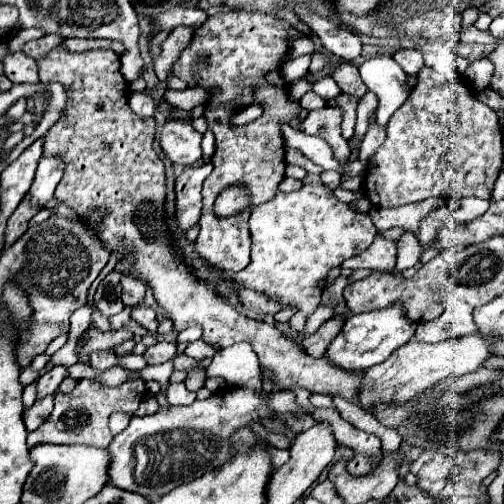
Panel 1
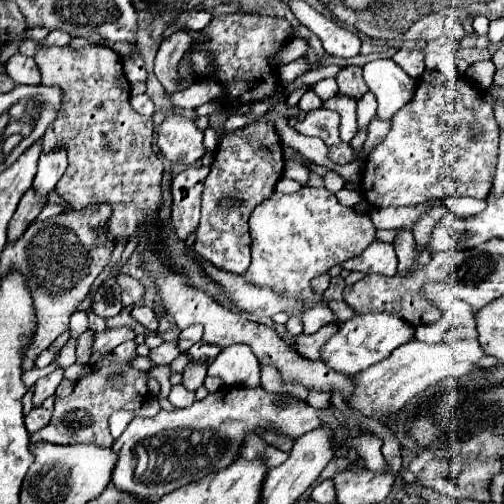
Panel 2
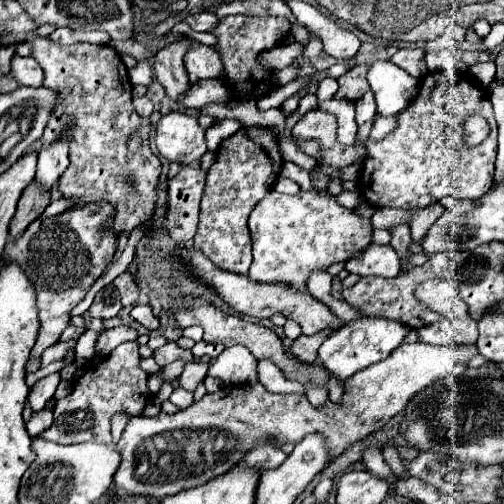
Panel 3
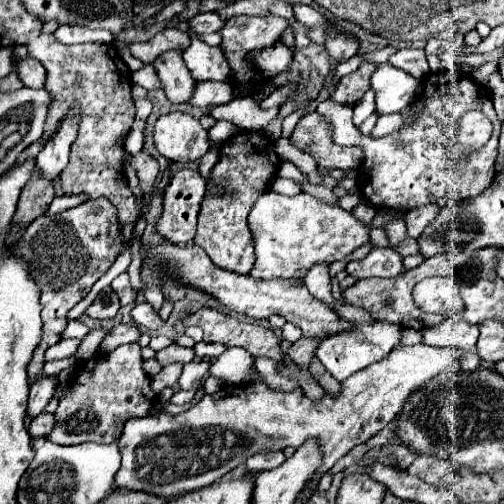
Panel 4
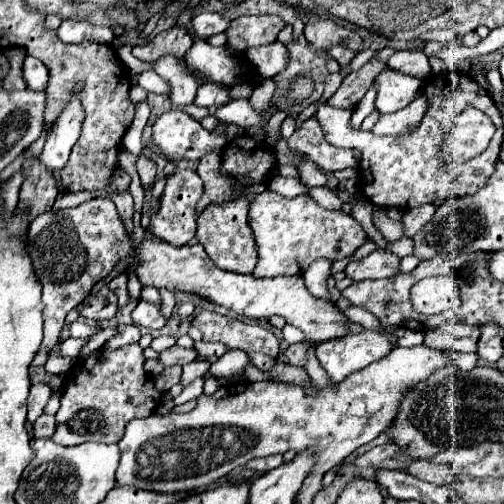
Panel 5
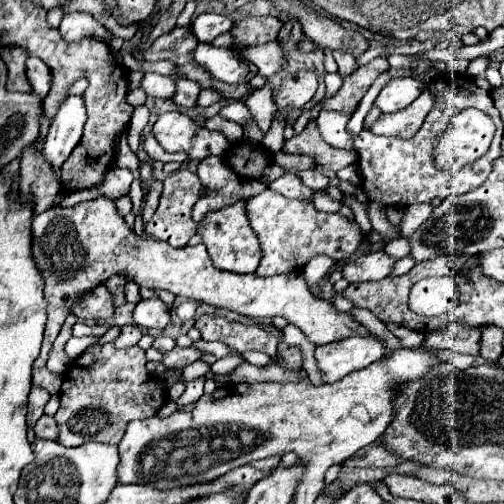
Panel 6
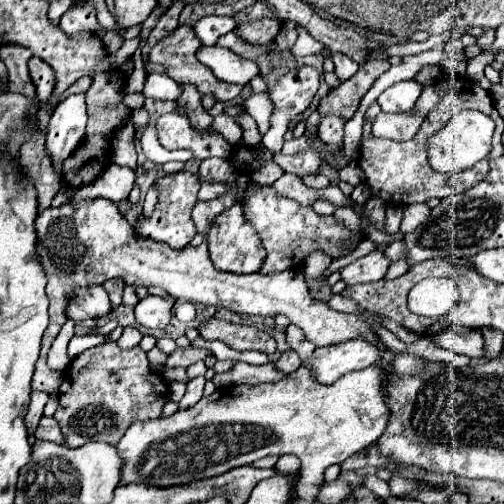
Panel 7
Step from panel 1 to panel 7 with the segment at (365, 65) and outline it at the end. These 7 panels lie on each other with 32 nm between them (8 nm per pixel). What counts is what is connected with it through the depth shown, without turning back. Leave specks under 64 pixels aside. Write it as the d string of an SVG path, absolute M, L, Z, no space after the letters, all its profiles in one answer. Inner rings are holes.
M418 80L396 82L378 96L378 104L382 112L408 112L418 100L420 92L422 84Z

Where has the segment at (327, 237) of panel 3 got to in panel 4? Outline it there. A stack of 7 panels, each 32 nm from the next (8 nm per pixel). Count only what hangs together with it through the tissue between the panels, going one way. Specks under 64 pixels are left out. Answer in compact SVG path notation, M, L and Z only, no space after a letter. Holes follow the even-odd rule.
M268 190L254 204L248 216L248 226L252 230L256 254L250 276L256 280L284 278L304 284L304 276L312 266L344 260L356 248L370 242L370 228L352 212L336 204L326 204L306 192L284 196Z

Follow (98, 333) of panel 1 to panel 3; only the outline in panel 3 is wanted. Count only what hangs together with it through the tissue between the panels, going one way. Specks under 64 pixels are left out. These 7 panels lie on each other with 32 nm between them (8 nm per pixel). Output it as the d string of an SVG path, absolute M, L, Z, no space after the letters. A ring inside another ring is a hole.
M118 326L118 328L112 328L112 330L104 330L96 340L96 354L106 356L118 344L128 342L128 340L136 340L136 338L138 338L138 332L134 328L128 328L128 326Z

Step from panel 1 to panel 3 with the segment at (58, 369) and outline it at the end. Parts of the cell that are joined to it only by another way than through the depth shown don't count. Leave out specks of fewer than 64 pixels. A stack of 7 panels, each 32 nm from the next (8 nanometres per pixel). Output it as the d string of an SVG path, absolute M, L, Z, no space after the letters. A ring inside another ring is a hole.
M54 372L54 374L46 376L46 378L40 378L32 386L32 390L30 390L30 406L32 406L34 412L44 408L44 404L54 396L58 384L60 384L60 372Z

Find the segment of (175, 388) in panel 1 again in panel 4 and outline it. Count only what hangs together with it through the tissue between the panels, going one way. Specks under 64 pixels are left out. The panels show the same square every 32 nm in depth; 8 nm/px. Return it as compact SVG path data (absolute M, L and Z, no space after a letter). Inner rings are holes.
M198 381L190 390L178 390L178 392L174 392L174 396L170 398L170 402L172 402L172 404L180 404L180 406L182 406L182 404L188 404L188 402L192 402L192 398L194 398L200 386L201 382Z

